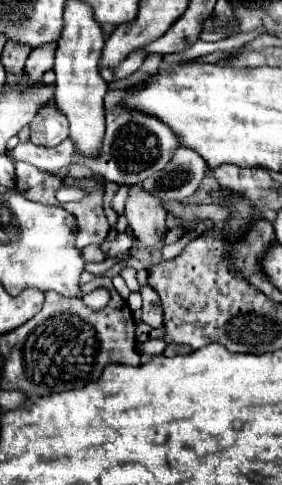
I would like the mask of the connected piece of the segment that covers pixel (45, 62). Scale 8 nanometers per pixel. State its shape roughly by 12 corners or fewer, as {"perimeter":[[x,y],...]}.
{"perimeter":[[56,43],[32,49],[24,71],[42,79],[52,69]]}

